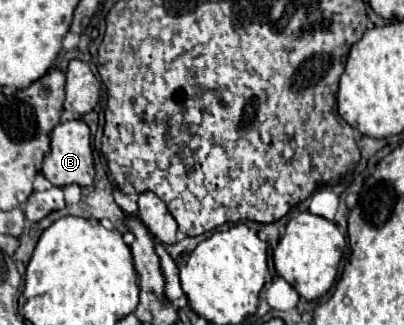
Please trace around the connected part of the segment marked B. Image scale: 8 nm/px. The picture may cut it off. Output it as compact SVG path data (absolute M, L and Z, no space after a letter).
M82 119L64 121L64 123L54 127L54 131L50 133L50 139L52 139L52 151L42 163L44 177L56 187L64 187L64 185L70 185L70 183L78 183L80 187L92 185L92 181L94 181L94 161L92 161L92 145L90 145L88 125Z

